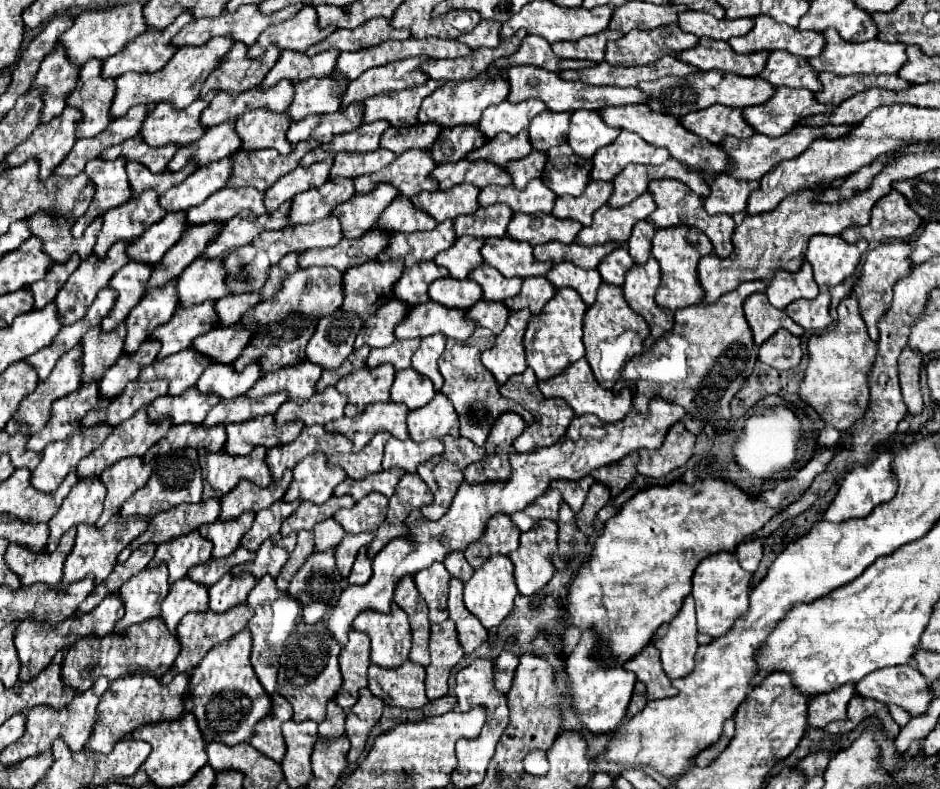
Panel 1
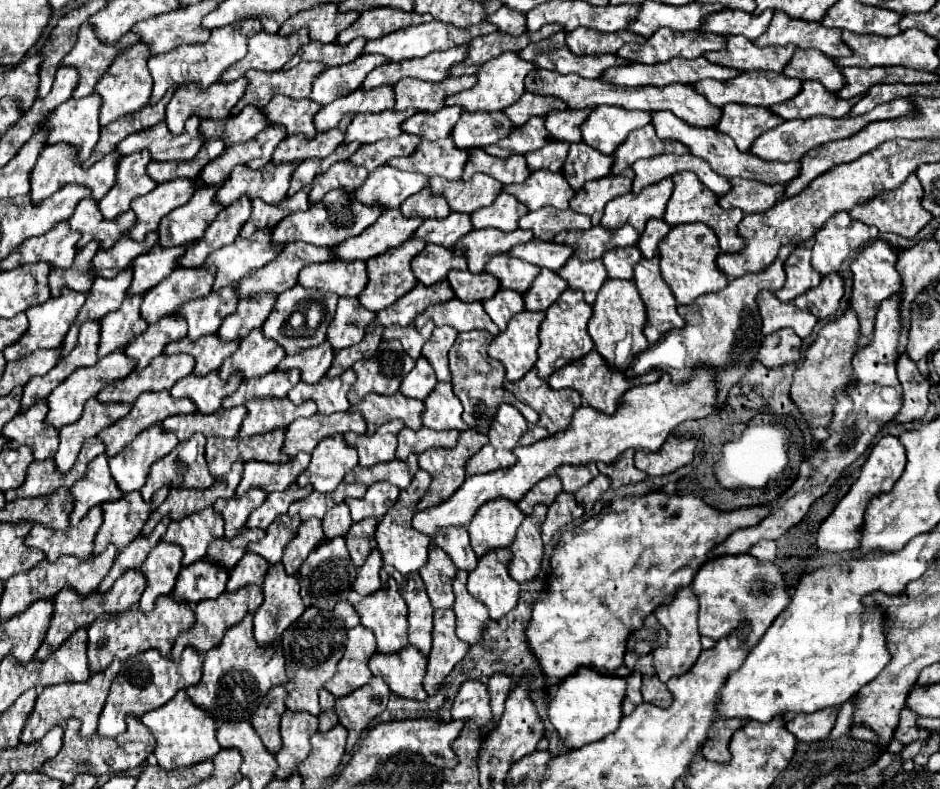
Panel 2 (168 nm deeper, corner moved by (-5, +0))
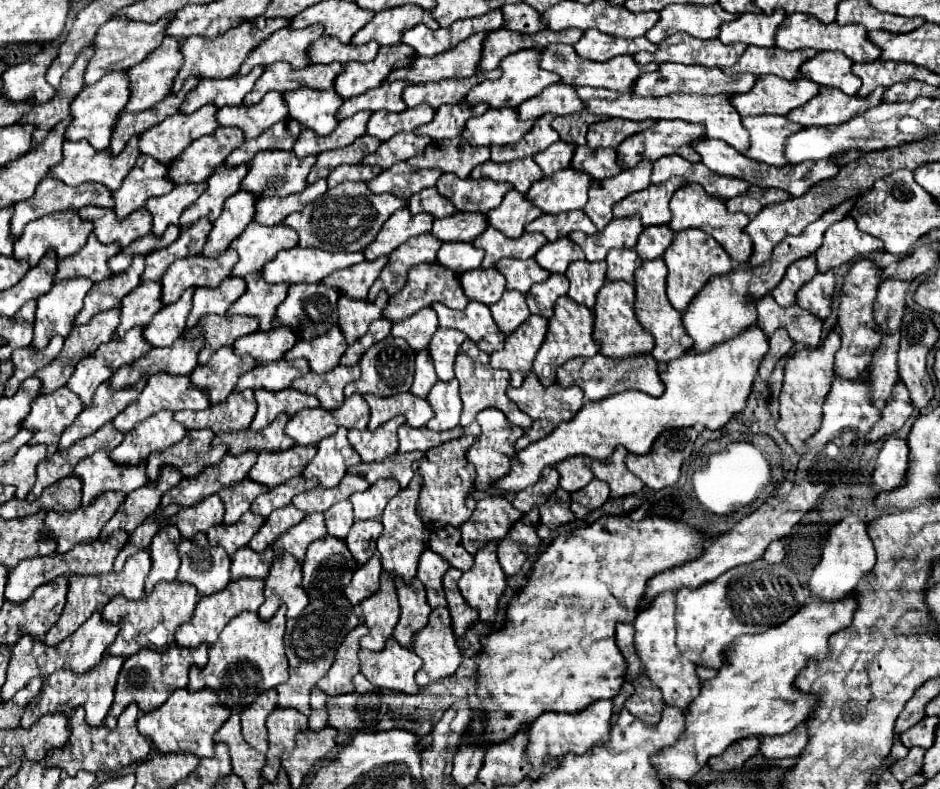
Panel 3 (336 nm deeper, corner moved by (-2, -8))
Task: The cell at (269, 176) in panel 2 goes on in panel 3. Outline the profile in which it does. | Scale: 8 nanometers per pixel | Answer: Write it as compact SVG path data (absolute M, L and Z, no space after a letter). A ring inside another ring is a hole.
M263 151L253 157L249 163L249 173L241 183L241 189L251 191L253 195L293 195L305 189L307 175L315 165L317 157L297 157L293 151Z

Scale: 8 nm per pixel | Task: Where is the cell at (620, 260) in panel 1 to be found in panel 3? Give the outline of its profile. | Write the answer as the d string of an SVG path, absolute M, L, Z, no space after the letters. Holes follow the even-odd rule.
M611 249L607 255L607 279L623 279L633 283L633 273L641 265L641 259L635 249Z

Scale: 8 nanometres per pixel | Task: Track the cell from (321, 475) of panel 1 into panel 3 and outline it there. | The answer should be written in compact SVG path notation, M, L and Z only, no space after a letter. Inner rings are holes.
M339 427L337 433L331 437L325 437L317 445L317 455L307 465L311 469L311 475L315 475L321 483L321 487L335 487L349 471L349 457L353 455L353 447L347 441L347 429Z

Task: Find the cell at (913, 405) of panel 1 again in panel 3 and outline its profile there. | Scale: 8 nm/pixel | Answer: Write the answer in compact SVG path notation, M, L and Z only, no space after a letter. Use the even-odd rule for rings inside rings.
M897 383L887 405L883 407L879 423L875 423L873 429L867 433L867 443L875 443L883 437L897 433L903 427L903 423L913 415L913 411L915 411L915 407L911 405L907 387L903 383Z

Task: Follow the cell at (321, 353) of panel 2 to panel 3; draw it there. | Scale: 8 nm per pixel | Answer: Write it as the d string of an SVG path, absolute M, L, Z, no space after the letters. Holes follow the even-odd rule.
M333 325L323 335L313 337L311 341L297 341L295 347L285 355L287 361L295 361L299 357L307 359L315 373L327 373L335 365L339 365L341 355L347 349L345 335L339 325Z

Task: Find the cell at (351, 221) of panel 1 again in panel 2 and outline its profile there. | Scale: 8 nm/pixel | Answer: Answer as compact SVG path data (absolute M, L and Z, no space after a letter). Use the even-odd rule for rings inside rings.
M382 165L368 175L362 187L354 191L354 199L366 207L378 205L380 209L394 209L426 185L426 177L418 177L418 173L402 173L398 169Z

